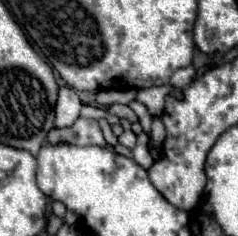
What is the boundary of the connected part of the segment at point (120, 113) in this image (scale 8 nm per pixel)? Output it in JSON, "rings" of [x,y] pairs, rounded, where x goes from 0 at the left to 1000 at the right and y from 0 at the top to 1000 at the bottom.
{"rings":[[[479,441],[479,449],[462,449],[454,458],[454,475],[471,475],[471,483],[487,483],[496,500],[529,500],[538,517],[580,517],[580,492],[538,458],[538,449],[504,449],[504,441]]]}

